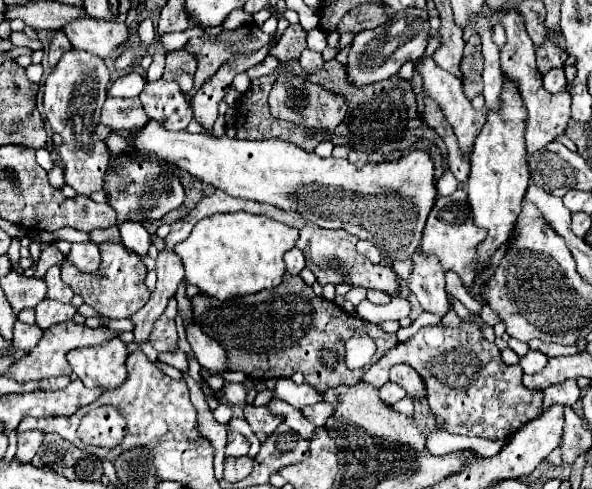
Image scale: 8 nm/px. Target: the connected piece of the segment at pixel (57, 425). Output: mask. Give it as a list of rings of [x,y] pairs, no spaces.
[[[89,404],[81,410],[77,410],[71,416],[57,416],[57,418],[27,418],[19,424],[17,432],[25,432],[25,430],[41,430],[41,432],[57,432],[59,436],[63,436],[65,440],[69,440],[71,444],[81,448],[81,440],[77,438],[77,426],[79,420],[93,408],[95,404]]]

